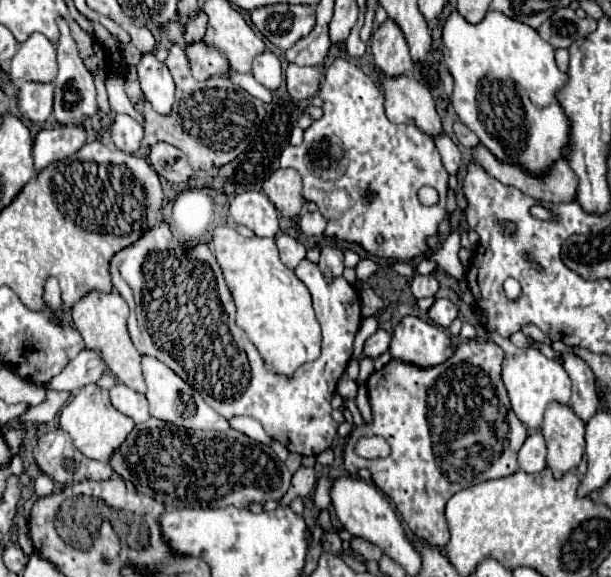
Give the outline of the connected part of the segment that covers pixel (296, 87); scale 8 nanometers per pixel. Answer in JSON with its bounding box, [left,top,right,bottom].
[286,65,320,99]

